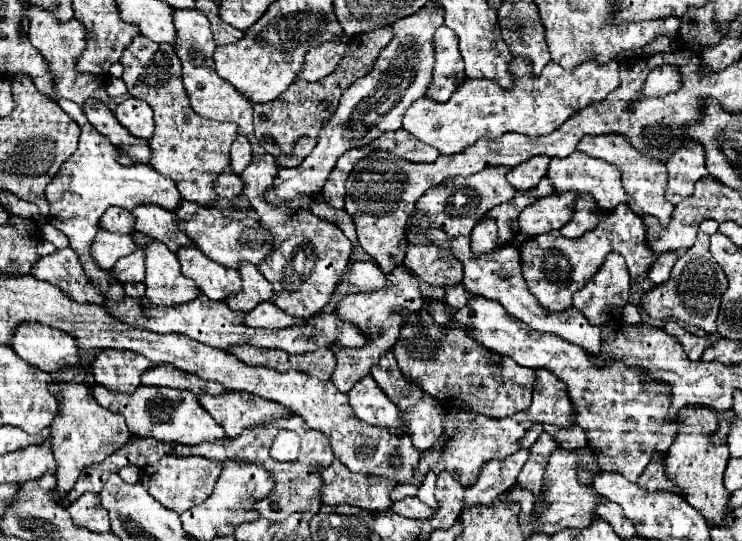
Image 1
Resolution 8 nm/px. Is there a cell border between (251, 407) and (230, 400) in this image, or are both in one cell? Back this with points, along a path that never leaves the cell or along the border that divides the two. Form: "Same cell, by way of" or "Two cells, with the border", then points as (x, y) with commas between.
Same cell, by way of (241, 406)

